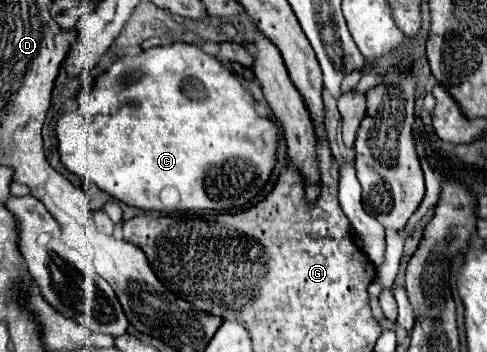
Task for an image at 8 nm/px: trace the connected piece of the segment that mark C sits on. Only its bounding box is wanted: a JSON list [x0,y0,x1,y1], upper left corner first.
[56,42,278,212]

